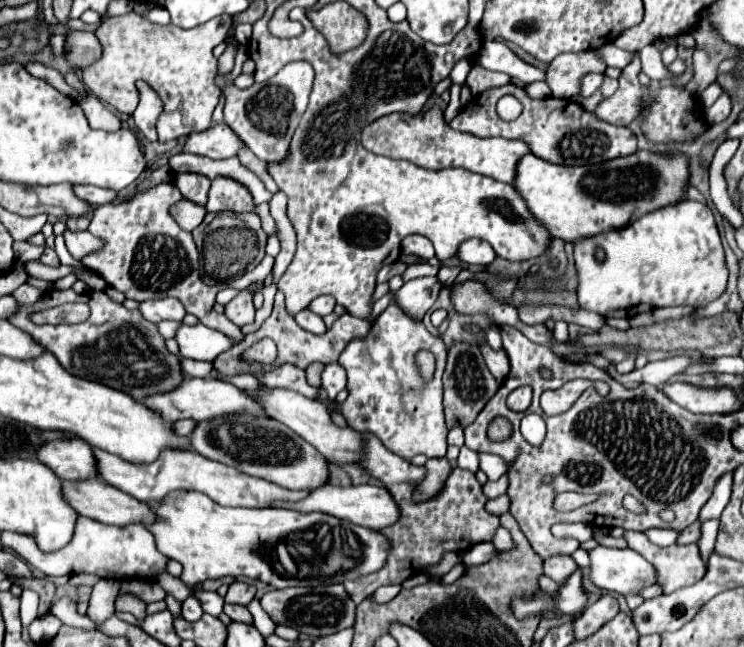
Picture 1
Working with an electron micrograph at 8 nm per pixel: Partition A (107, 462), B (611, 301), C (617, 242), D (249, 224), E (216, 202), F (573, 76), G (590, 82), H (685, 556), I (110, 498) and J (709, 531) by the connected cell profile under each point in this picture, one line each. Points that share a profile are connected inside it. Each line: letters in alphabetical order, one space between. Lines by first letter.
A
B C
D
E
F
G
H
I
J

